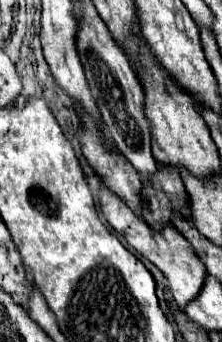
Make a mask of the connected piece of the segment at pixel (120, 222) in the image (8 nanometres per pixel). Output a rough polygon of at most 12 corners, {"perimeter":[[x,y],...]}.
{"perimeter":[[99,191],[103,217],[151,259],[183,309],[205,267],[173,227],[151,229],[121,197]]}

